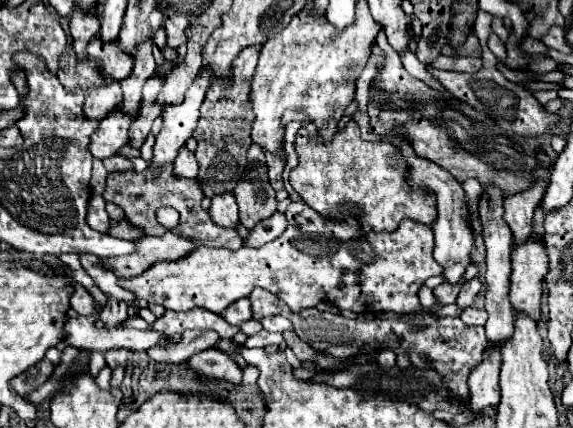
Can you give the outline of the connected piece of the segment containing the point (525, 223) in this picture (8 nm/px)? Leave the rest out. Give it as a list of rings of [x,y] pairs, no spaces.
[[[544,152],[538,154],[538,164],[542,164],[542,172],[538,172],[538,184],[534,184],[534,188],[530,192],[522,192],[518,196],[506,196],[504,198],[504,210],[506,210],[504,220],[512,230],[514,246],[528,242],[528,238],[532,234],[534,210],[540,204],[540,200],[546,192],[546,186],[548,186],[550,160],[546,158]]]

